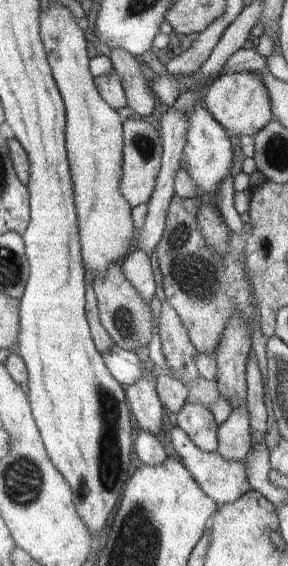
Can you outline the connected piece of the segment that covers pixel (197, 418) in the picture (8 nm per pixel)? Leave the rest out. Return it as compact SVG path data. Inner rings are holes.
M186 402L176 417L177 426L184 430L196 447L205 452L216 451L219 425L206 406Z

